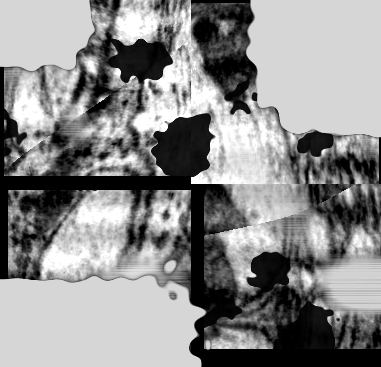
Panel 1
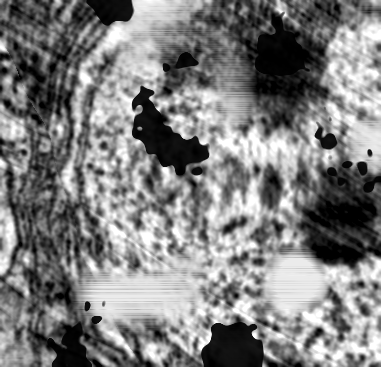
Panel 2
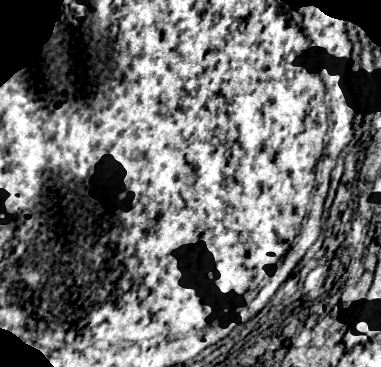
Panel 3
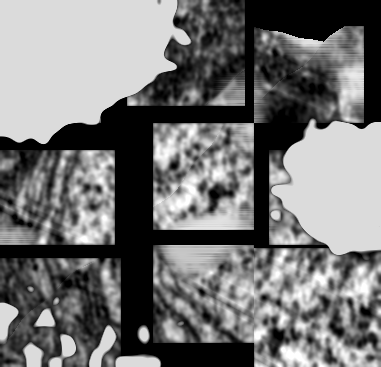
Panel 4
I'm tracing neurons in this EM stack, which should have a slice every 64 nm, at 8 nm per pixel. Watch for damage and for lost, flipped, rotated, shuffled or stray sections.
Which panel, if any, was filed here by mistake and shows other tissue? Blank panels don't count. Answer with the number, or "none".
1

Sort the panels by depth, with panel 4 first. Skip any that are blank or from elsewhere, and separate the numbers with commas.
4, 2, 3

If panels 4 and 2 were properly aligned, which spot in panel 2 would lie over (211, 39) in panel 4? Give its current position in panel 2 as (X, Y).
(239, 30)

